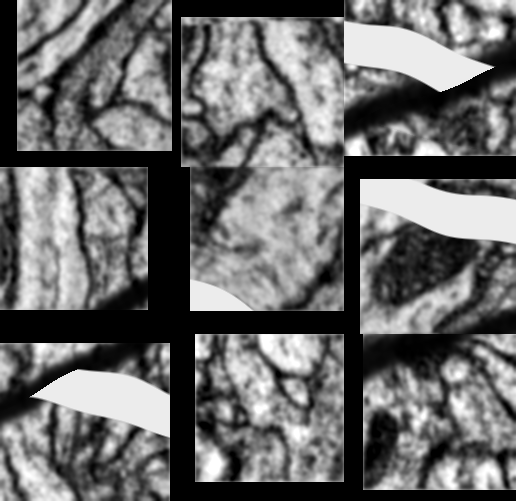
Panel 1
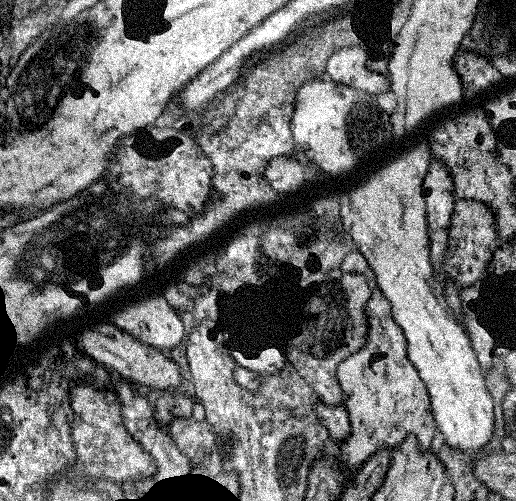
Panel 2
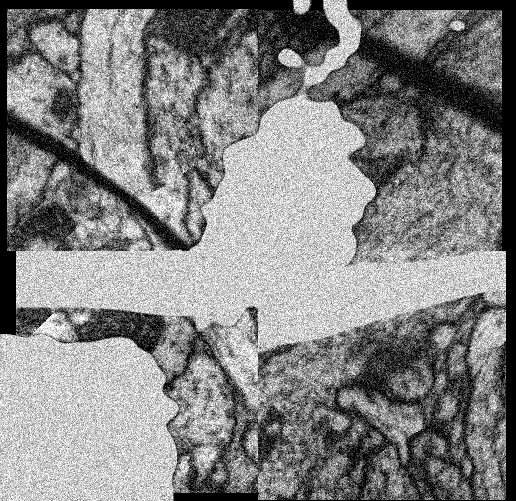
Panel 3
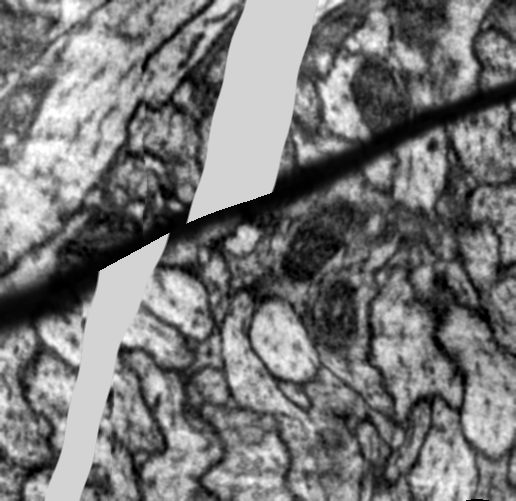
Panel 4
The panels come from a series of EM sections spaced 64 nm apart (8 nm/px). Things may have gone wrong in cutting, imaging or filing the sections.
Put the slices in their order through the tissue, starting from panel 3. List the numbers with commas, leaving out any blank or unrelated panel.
3, 2, 1, 4

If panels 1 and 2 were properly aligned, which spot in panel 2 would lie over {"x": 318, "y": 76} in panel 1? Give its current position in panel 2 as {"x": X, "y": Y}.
{"x": 459, "y": 382}

